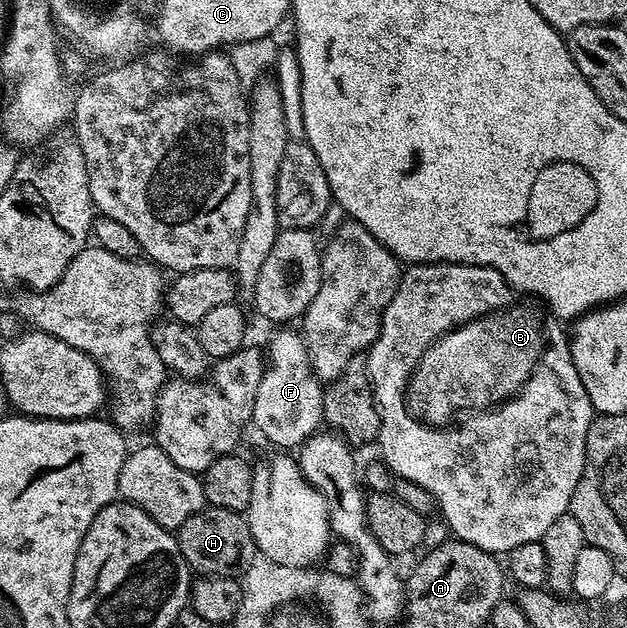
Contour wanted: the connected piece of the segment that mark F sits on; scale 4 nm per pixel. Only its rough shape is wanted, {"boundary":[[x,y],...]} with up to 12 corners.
{"boundary":[[303,337],[266,345],[251,425],[299,448],[324,422],[324,386]]}

